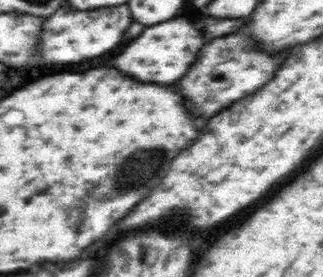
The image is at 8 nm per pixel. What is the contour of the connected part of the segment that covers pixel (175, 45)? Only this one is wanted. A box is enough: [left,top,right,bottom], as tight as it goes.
[114,18,204,84]

